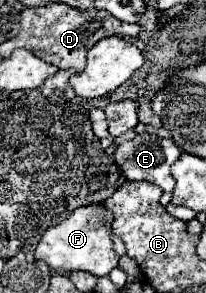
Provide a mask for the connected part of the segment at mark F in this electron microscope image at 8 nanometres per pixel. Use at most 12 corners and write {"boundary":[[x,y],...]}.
{"boundary":[[80,207],[46,229],[36,259],[108,275],[118,265],[112,213]]}

